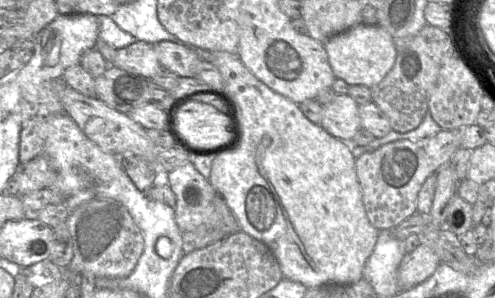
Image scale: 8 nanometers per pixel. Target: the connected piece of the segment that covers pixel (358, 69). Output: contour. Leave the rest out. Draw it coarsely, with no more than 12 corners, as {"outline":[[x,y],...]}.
{"outline":[[357,25],[322,43],[336,79],[369,88],[392,69],[394,38]]}

